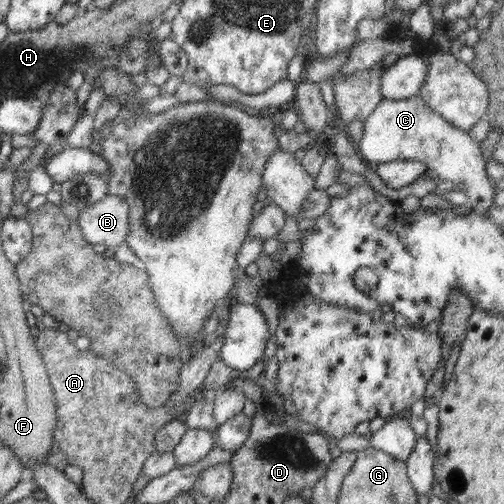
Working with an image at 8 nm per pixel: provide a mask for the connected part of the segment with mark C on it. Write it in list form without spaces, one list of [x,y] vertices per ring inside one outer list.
[[[416,95],[402,100],[383,100],[364,122],[362,139],[357,144],[368,162],[387,163],[399,160],[416,160],[424,163],[440,177],[450,181],[464,192],[472,209],[480,213],[493,207],[492,200],[498,190],[489,179],[486,160],[479,144],[468,132],[444,121],[440,114],[426,106],[423,98]]]

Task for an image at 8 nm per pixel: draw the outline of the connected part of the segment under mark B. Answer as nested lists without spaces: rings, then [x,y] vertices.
[[[108,194],[80,210],[76,222],[86,242],[118,248],[129,233],[129,206],[124,198]]]

